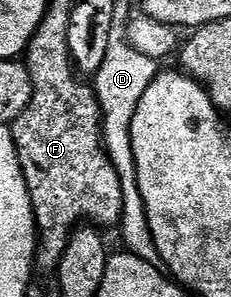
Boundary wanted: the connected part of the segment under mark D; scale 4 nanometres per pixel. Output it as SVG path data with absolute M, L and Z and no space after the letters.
M123 16L114 17L110 27L108 50L104 62L94 75L95 94L102 112L102 137L106 154L113 162L121 180L121 192L124 198L122 220L118 230L126 244L125 249L137 258L152 264L163 271L165 266L159 254L158 246L152 240L151 230L147 224L146 209L139 194L138 181L135 176L135 158L131 144L131 122L139 106L140 98L147 91L148 85L158 73L157 61L147 58L134 50L127 42L127 24L129 19Z

